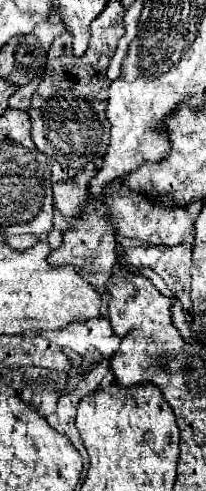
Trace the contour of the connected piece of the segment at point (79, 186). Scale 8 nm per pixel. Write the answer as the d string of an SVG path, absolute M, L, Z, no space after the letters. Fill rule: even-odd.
M81 170L71 180L63 180L53 184L53 204L55 208L67 218L73 220L77 212L83 210L83 204L87 202L85 196L89 196L89 180L95 176L95 170Z

